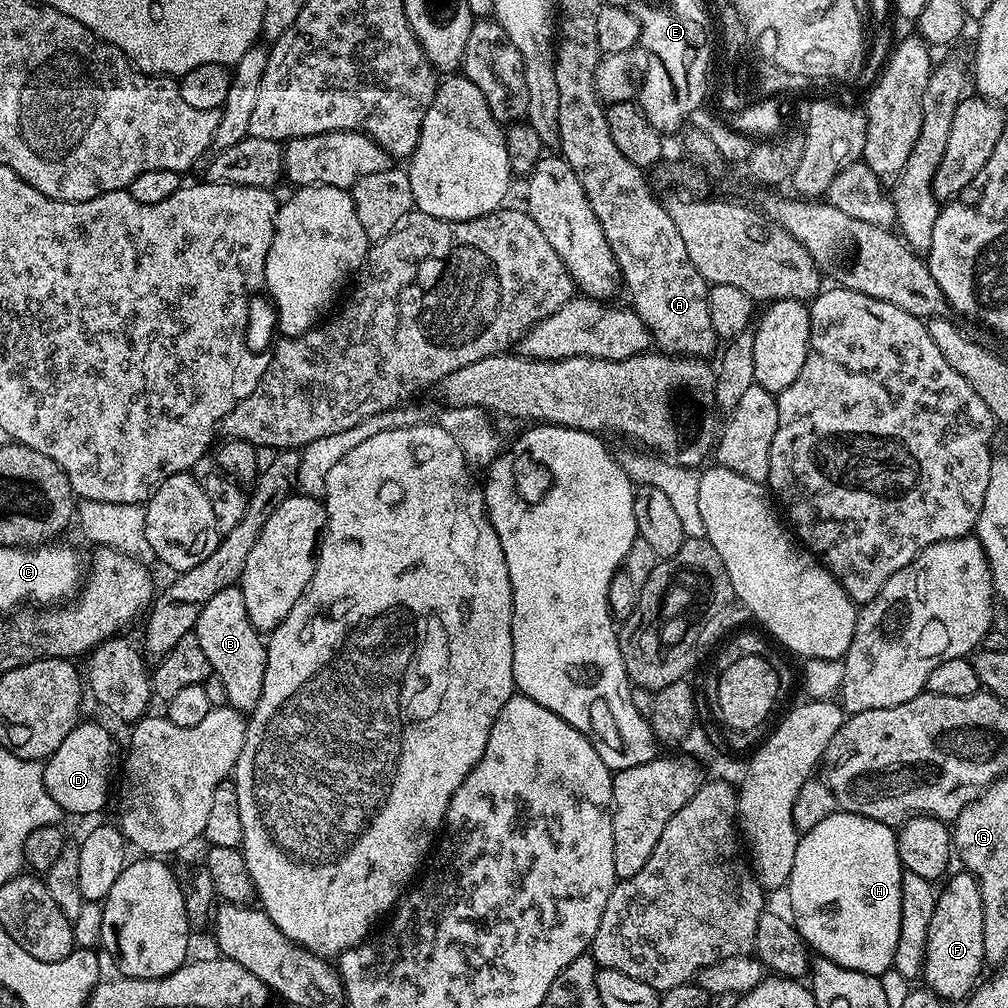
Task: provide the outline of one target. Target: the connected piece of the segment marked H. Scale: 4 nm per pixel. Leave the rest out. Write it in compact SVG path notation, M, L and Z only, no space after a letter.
M837 810L830 814L830 818L818 822L814 830L799 837L793 872L789 874L786 885L788 900L792 903L791 919L813 953L825 960L838 962L838 966L879 977L891 969L894 946L898 946L898 926L902 926L904 874L893 825Z

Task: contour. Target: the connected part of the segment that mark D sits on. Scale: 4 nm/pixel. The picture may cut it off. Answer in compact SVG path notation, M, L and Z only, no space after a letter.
M81 721L44 764L43 782L47 793L63 813L94 814L106 804L110 786L120 768L120 753L111 732L98 722Z

